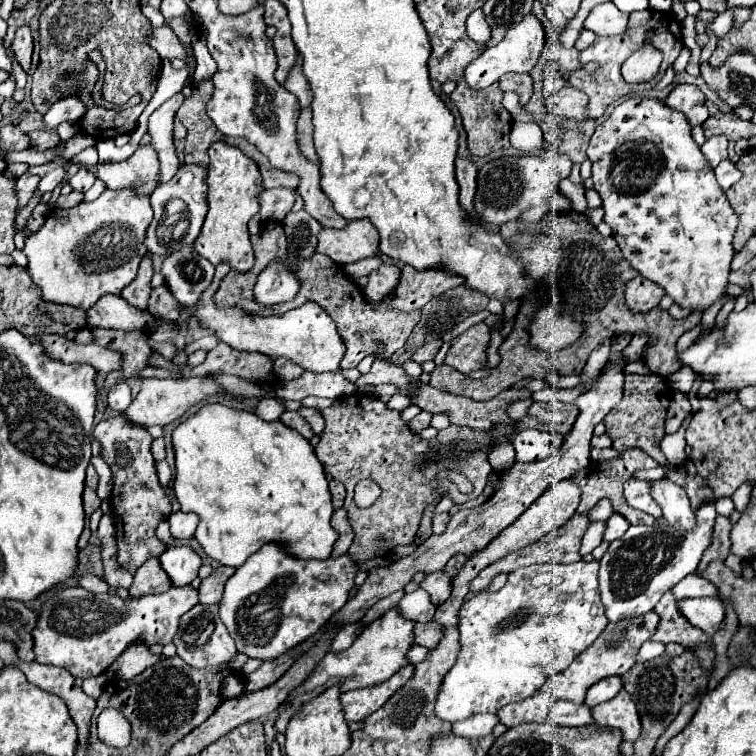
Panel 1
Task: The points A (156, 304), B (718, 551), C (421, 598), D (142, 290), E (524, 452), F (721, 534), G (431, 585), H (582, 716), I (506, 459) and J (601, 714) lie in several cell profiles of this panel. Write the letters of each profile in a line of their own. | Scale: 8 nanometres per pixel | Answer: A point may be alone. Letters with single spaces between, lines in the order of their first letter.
A
B F
C
D
E
G
H
I
J

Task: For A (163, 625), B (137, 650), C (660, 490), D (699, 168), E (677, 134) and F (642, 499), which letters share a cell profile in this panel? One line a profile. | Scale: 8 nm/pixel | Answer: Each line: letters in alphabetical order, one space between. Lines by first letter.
A
B
C
D E
F

